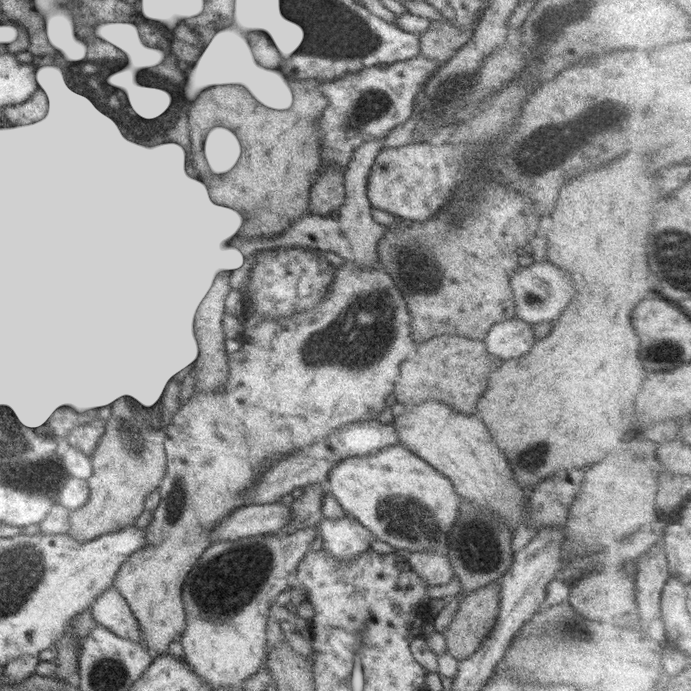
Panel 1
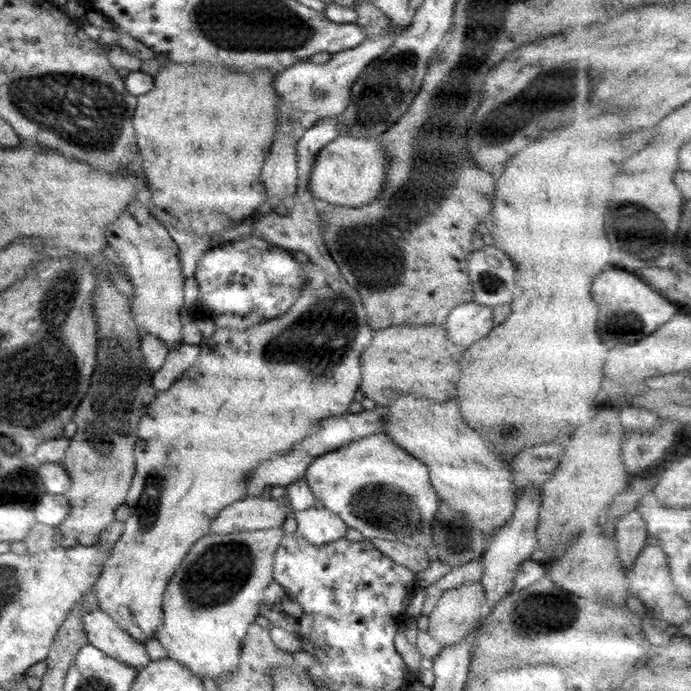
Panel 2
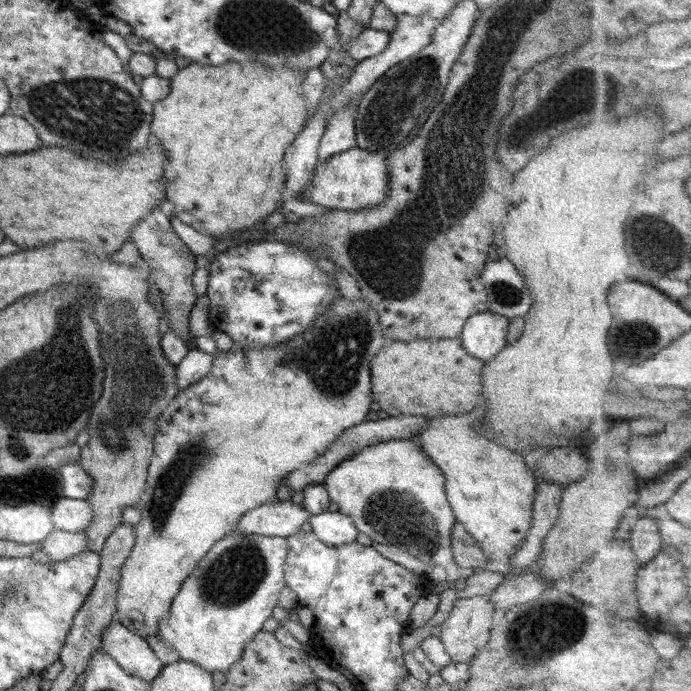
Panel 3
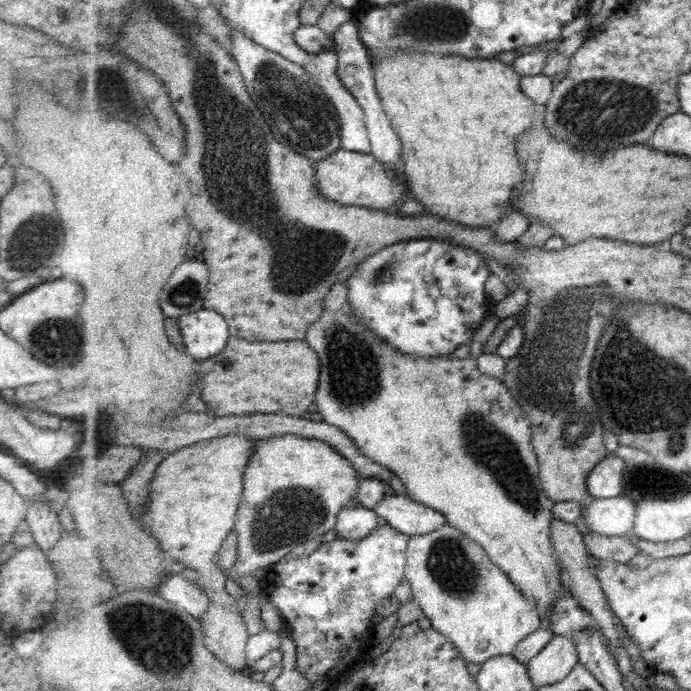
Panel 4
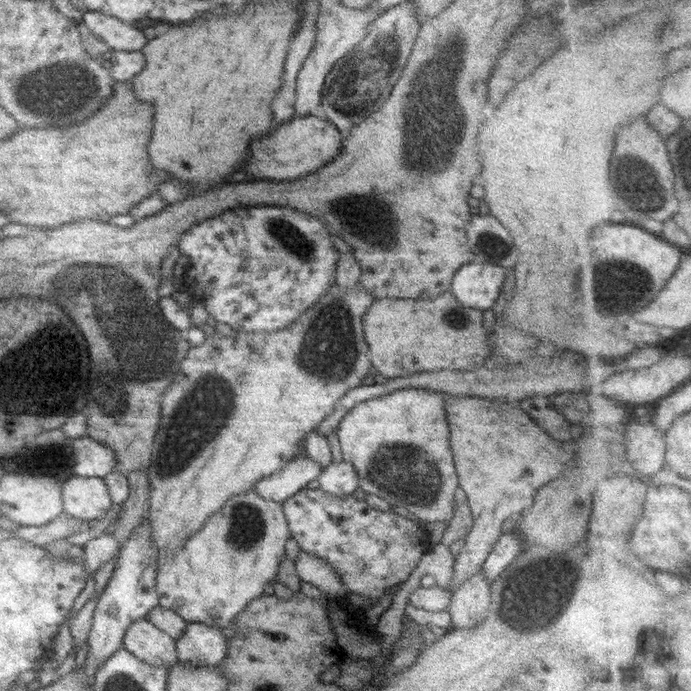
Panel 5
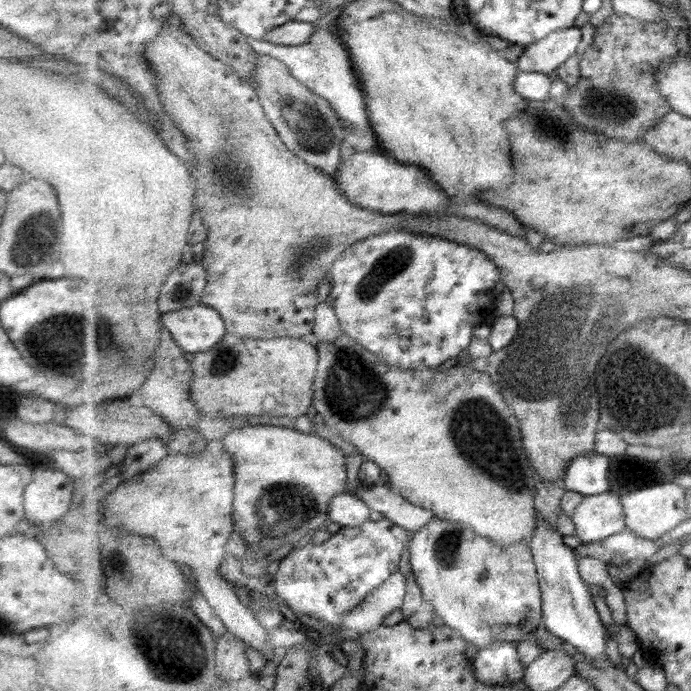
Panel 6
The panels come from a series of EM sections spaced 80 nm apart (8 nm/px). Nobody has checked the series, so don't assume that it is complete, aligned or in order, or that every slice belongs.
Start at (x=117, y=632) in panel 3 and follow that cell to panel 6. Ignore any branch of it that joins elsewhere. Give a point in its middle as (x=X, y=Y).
(x=552, y=668)

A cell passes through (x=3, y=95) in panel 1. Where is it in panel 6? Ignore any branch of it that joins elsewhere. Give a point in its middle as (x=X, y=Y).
(x=680, y=81)

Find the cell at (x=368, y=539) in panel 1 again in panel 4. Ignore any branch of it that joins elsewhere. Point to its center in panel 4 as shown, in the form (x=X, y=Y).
(x=354, y=522)

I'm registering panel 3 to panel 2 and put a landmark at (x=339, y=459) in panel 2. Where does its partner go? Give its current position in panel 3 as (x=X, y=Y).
(x=352, y=468)

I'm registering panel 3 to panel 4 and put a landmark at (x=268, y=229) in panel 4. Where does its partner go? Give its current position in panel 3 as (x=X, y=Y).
(x=422, y=229)

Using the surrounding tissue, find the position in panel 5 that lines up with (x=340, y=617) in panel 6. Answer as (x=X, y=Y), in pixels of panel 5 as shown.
(x=358, y=580)

